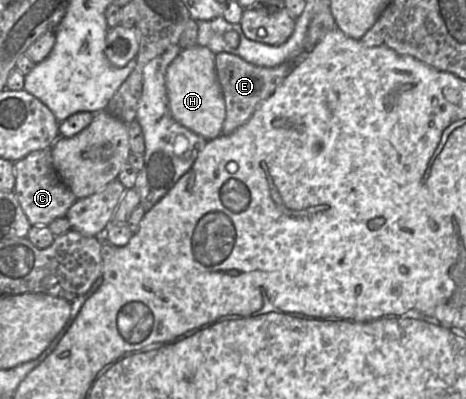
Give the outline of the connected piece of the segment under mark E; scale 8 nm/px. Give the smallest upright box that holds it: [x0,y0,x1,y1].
[216,52,297,134]

